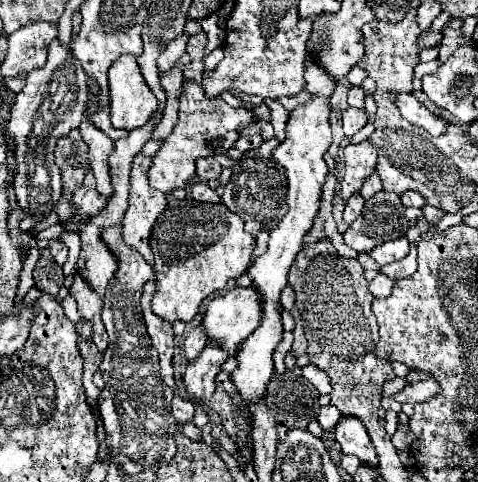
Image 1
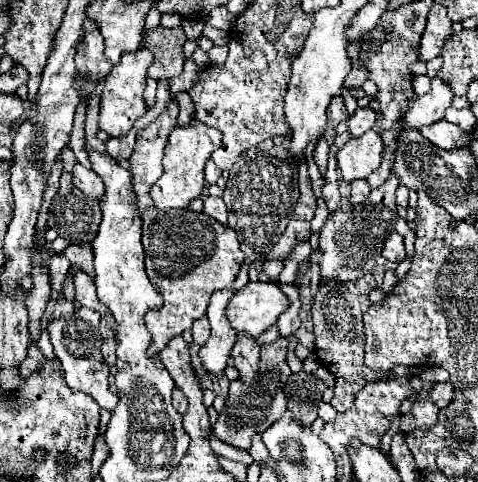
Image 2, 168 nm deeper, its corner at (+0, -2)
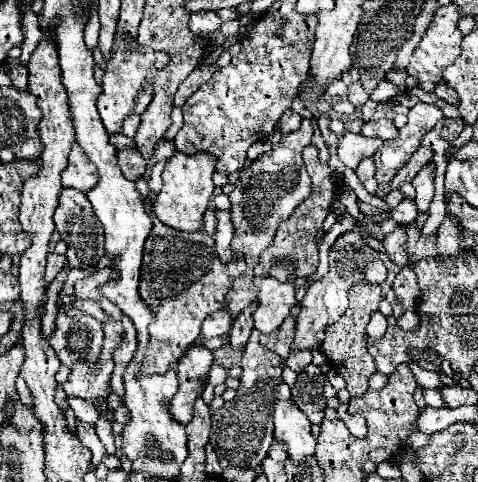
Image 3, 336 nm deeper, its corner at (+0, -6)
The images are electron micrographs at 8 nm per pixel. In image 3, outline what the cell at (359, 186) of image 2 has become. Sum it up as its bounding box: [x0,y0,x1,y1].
[355,158,377,194]

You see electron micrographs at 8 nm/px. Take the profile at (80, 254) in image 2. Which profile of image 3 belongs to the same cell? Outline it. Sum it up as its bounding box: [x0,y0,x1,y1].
[45,252,67,284]

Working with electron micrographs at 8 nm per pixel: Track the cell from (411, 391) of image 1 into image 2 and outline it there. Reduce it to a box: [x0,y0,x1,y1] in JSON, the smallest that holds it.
[429,382,453,408]

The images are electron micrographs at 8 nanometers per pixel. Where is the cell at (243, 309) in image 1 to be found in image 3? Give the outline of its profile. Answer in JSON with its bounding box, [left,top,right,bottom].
[253,276,297,334]

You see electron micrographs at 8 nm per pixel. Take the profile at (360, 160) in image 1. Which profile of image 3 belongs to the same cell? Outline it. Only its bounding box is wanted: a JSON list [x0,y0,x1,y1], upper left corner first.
[337,132,383,170]

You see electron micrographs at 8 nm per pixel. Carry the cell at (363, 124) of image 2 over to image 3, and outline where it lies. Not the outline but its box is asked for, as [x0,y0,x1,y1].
[361,118,399,140]

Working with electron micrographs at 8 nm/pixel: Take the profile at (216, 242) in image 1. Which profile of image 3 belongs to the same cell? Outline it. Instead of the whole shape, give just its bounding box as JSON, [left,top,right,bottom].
[137,218,245,376]

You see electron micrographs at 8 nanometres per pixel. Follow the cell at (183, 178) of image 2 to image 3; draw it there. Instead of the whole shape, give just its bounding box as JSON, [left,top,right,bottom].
[153,152,215,232]

